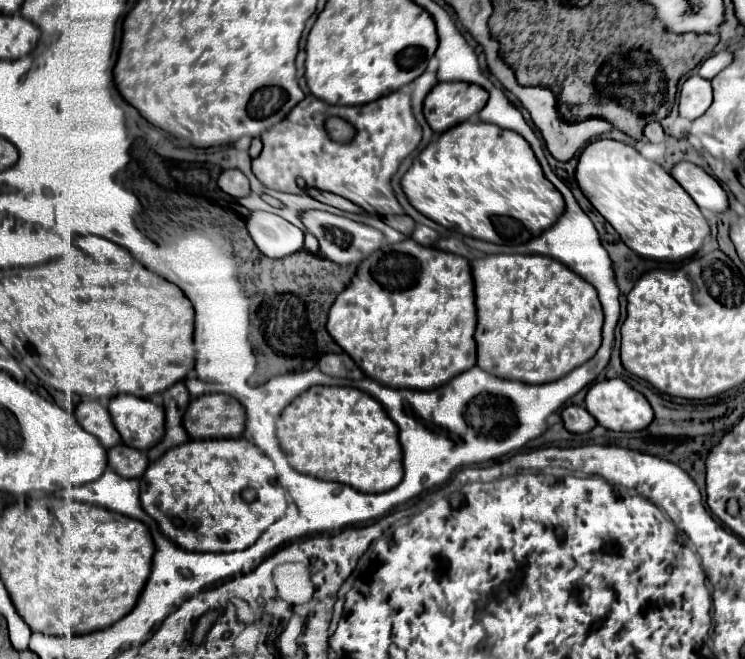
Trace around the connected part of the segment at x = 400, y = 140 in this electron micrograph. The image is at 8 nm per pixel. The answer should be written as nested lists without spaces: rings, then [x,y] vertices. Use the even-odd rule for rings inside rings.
[[[392,92],[360,106],[330,106],[310,94],[294,106],[286,120],[260,134],[264,148],[260,156],[252,160],[254,176],[268,188],[292,194],[298,192],[296,178],[300,176],[308,186],[338,194],[358,204],[368,214],[380,218],[404,214],[392,192],[390,178],[400,162],[420,144],[420,138],[422,130],[412,116],[410,96],[404,92]],[[328,116],[344,116],[354,124],[354,138],[346,144],[334,142],[324,128]]]

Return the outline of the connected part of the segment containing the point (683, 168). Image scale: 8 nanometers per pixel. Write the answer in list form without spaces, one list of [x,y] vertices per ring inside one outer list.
[[[678,162],[670,174],[700,208],[708,208],[712,212],[724,212],[728,208],[728,196],[724,188],[700,166],[692,162]]]

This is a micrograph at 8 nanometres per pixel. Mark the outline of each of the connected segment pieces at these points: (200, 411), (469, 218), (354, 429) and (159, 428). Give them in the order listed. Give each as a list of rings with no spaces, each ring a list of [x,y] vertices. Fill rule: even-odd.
[[[204,394],[190,402],[188,410],[184,412],[182,424],[192,440],[196,438],[240,438],[244,432],[244,408],[242,404],[226,394]]]
[[[462,122],[434,138],[400,180],[408,202],[432,222],[494,244],[524,244],[550,228],[564,212],[562,194],[544,178],[530,144],[516,132],[488,122]]]
[[[312,386],[302,392],[292,404],[282,410],[276,422],[276,436],[282,452],[286,454],[290,466],[300,474],[310,474],[320,480],[332,480],[352,486],[360,492],[388,492],[400,484],[402,470],[402,450],[398,456],[398,426],[388,418],[382,404],[370,398],[366,392],[348,386]]]
[[[114,396],[108,412],[130,448],[148,450],[164,436],[164,408],[138,396]]]

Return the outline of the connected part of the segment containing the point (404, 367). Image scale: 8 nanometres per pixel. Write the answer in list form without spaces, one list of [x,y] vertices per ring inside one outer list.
[[[412,238],[400,244],[384,244],[360,264],[348,288],[338,294],[326,328],[368,378],[390,388],[434,390],[458,376],[458,372],[476,366],[476,306],[470,264],[462,256],[420,246]]]

